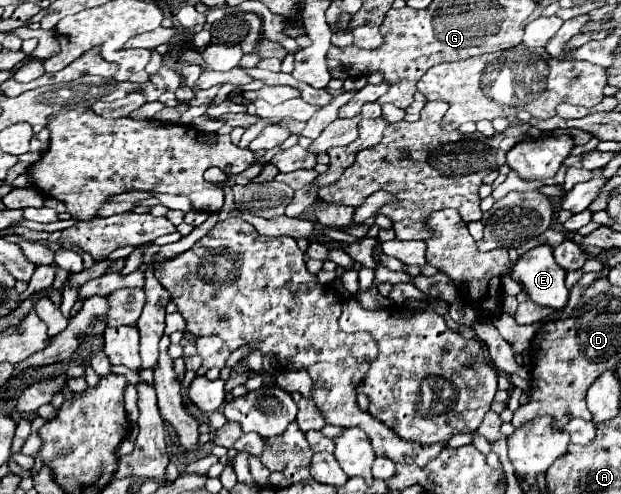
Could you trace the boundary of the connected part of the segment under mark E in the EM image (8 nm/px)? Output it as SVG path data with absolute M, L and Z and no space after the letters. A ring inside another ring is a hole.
M539 244L519 256L511 270L511 278L521 282L523 292L531 302L549 308L563 308L567 304L565 270L553 258L553 246Z

